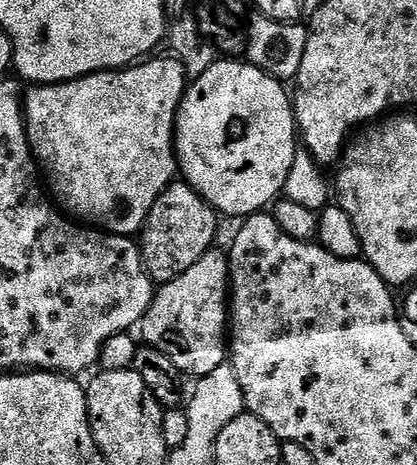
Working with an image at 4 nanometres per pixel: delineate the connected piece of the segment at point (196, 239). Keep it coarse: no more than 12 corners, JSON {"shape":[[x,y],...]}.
{"shape":[[188,182],[158,195],[138,234],[153,282],[217,244],[218,214]]}

